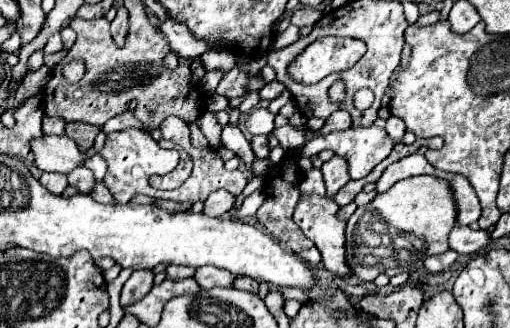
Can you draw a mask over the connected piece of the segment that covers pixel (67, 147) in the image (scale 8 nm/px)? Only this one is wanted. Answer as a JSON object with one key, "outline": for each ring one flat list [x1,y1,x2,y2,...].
{"outline":[[42,135,30,141,30,149,34,153,36,167,54,169,58,173,70,173,72,169,82,165,86,157,96,154,93,146,87,153,80,153,76,143,66,135]]}

